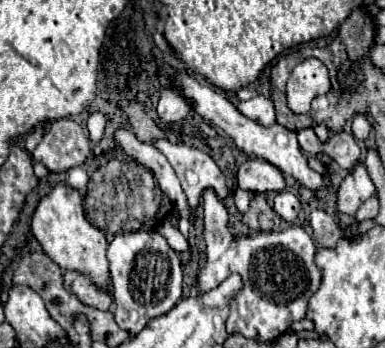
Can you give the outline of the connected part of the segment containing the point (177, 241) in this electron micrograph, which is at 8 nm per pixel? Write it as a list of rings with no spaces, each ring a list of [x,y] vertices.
[[[164,221],[162,225],[160,225],[160,229],[158,229],[164,237],[166,237],[166,241],[168,241],[168,245],[174,249],[174,251],[190,251],[190,245],[188,245],[188,239],[180,233],[180,229],[178,227],[172,227],[170,225],[170,221]]]

